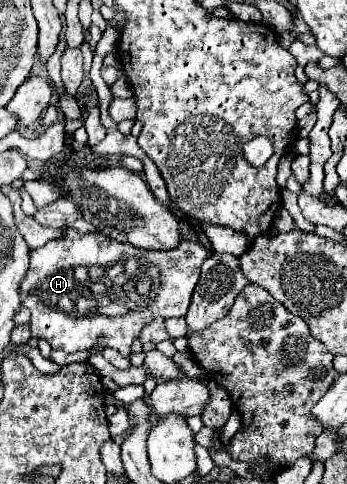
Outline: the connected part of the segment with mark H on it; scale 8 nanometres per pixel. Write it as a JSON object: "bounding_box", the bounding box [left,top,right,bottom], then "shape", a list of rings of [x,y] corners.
{"bounding_box":[21,229,213,355],"shape":[[[75,229],[63,231],[63,239],[53,239],[31,251],[31,265],[21,283],[21,299],[31,311],[29,325],[33,337],[45,339],[53,349],[63,349],[65,353],[89,351],[93,345],[101,343],[103,347],[113,347],[123,355],[131,355],[133,339],[149,321],[157,317],[183,317],[187,313],[201,275],[201,265],[213,255],[213,251],[199,241],[183,241],[169,251],[145,251],[129,243],[113,241],[103,233],[81,235]]]}

